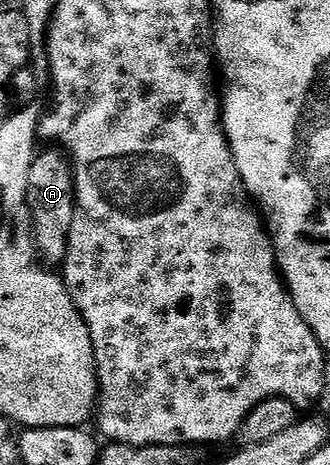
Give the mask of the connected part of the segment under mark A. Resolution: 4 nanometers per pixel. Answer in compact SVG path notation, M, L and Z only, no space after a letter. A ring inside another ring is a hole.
M45 147L38 152L31 163L31 175L27 175L27 207L33 220L33 238L38 254L50 266L60 266L67 255L71 227L78 210L77 179L68 153L57 147Z

